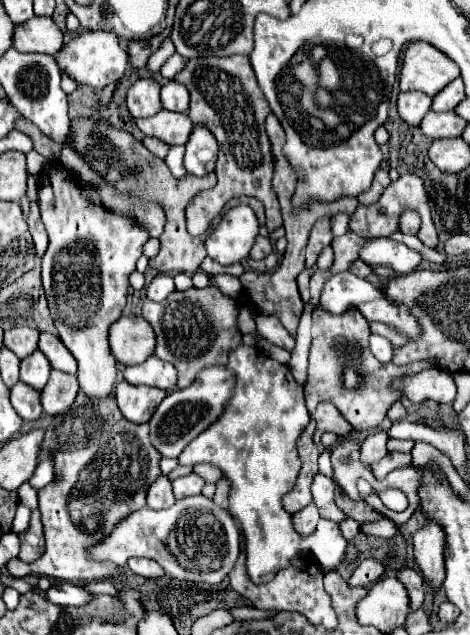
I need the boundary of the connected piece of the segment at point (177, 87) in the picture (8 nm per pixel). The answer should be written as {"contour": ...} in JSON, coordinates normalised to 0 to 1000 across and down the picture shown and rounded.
{"contour":[[[374,126],[345,135],[340,154],[345,154],[345,167],[353,173],[370,173],[370,176],[396,176],[400,173],[400,139],[391,139]]]}

